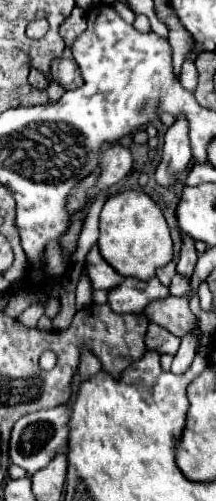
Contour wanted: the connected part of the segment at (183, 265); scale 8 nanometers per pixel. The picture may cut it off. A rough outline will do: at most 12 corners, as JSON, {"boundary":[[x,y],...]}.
{"boundary":[[186,232],[182,236],[176,270],[180,274],[192,274],[198,252],[194,238]]}

